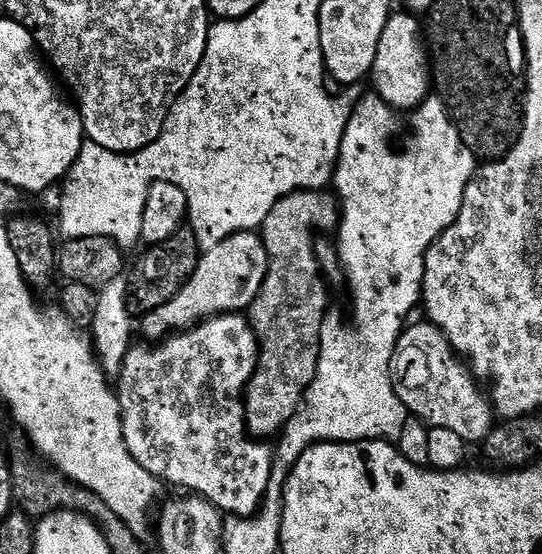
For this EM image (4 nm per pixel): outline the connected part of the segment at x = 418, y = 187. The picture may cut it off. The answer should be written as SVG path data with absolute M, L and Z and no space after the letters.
M378 95L370 96L361 98L359 106L350 110L345 135L341 139L341 147L339 148L339 163L335 167L333 178L333 189L341 206L341 222L337 227L337 234L339 233L339 237L337 236L339 258L343 261L346 284L351 284L351 297L355 300L355 325L346 325L343 322L342 315L335 313L335 311L328 312L327 318L321 323L321 347L317 359L317 375L313 375L313 383L307 389L305 403L299 406L299 410L295 412L293 419L289 419L289 423L283 428L282 434L278 438L278 441L280 440L279 446L276 444L273 449L269 490L275 495L282 494L283 489L287 486L287 477L291 474L291 468L297 463L299 456L307 451L309 447L320 445L322 441L346 441L348 443L356 441L398 442L401 431L404 430L405 423L409 420L409 414L395 390L395 384L391 378L391 360L395 354L399 336L403 334L404 328L408 324L409 318L407 316L414 311L415 305L417 309L423 296L425 259L429 247L457 219L457 215L463 206L465 191L475 177L477 159L471 154L469 147L465 147L457 127L451 122L451 116L447 113L446 107L443 106L443 102L439 100L438 96L428 96L426 101L422 101L415 109L407 112L392 109Z

